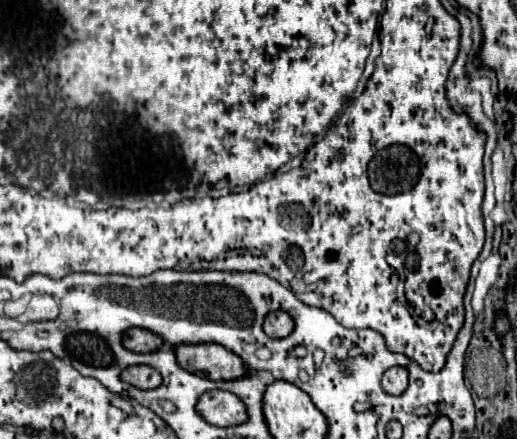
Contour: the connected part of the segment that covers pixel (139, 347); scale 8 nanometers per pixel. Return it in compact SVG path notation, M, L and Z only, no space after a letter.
M130 328L126 332L122 344L124 344L124 348L128 348L132 352L152 352L162 346L162 338L148 330L142 330L142 328Z

